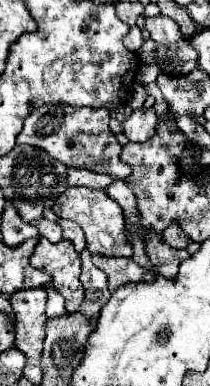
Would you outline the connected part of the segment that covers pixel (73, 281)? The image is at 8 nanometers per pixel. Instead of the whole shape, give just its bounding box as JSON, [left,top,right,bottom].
[32,238,84,312]

